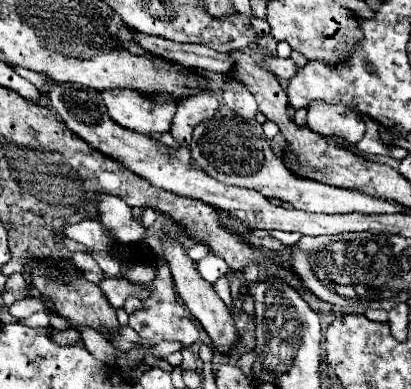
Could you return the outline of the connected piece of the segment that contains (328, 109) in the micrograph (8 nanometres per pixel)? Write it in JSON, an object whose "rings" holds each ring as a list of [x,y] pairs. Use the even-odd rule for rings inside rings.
{"rings":[[[312,102],[308,106],[306,126],[320,136],[340,136],[350,144],[358,144],[364,136],[364,120],[348,106]]]}

